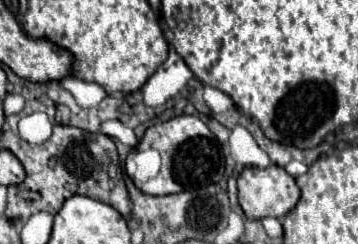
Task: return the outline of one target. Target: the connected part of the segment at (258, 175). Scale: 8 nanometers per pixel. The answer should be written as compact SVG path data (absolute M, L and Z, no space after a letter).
M270 164L268 168L244 168L238 176L238 202L250 220L260 220L266 216L282 218L286 216L298 202L300 188L294 178L280 166Z

